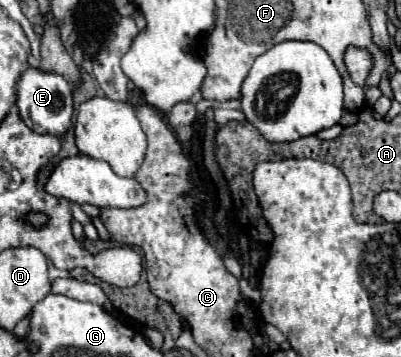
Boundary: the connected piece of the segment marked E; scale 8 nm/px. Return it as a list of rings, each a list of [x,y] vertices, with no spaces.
[[[29,67],[17,85],[19,97],[17,97],[17,107],[23,123],[39,133],[39,135],[55,135],[63,137],[71,129],[71,119],[73,119],[73,99],[71,99],[71,85],[55,73],[43,73],[37,67]]]

